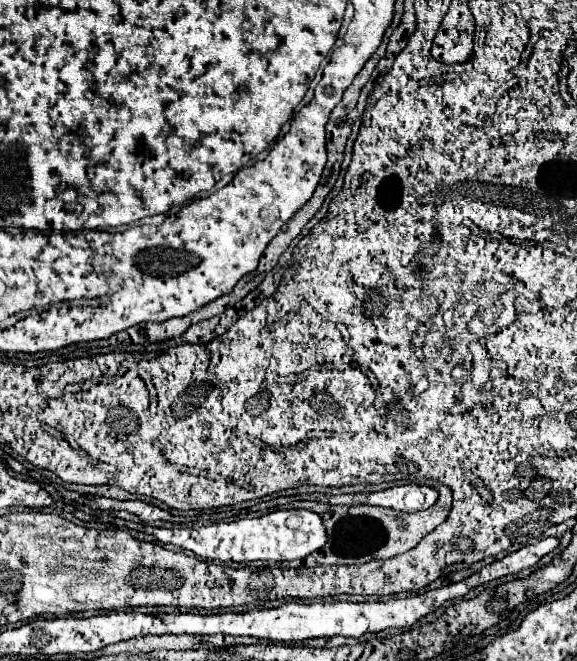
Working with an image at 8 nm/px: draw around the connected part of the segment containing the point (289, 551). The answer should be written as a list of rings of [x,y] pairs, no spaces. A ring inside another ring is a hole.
[[[278,509],[252,518],[242,519],[238,522],[218,522],[208,526],[194,528],[155,528],[148,525],[139,526],[139,531],[150,534],[155,541],[173,544],[196,554],[202,560],[218,560],[218,562],[286,562],[296,558],[306,558],[308,554],[316,552],[326,544],[326,528],[322,518],[307,509]]]

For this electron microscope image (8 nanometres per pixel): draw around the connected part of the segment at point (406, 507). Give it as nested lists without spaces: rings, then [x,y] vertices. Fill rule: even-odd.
[[[406,484],[406,486],[394,486],[388,490],[364,494],[364,496],[368,496],[366,504],[372,504],[372,506],[384,506],[384,508],[402,510],[402,512],[418,512],[432,506],[438,500],[438,490],[432,486]]]

